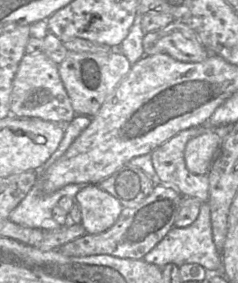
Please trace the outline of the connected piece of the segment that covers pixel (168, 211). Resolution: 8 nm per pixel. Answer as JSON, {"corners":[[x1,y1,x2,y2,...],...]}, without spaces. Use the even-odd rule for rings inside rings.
{"corners":[[157,182,151,194,132,208,123,208,115,224,105,232,86,234,57,251,68,257,111,255,122,259,143,259,175,227,183,196,173,187]]}

